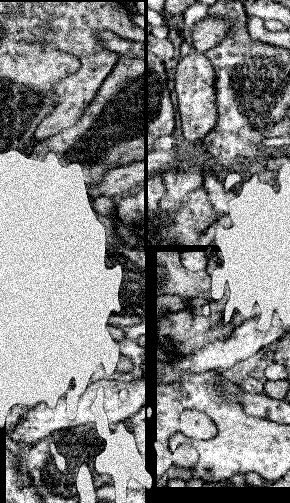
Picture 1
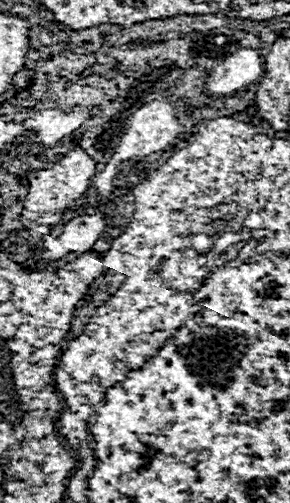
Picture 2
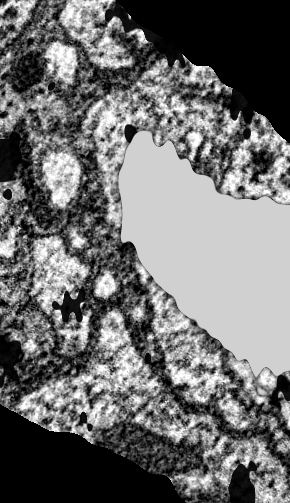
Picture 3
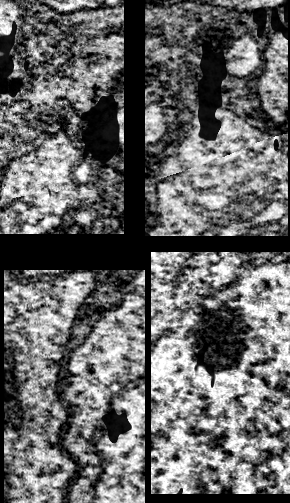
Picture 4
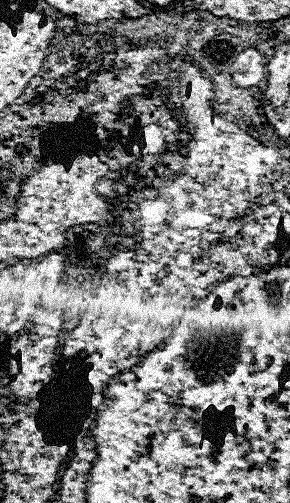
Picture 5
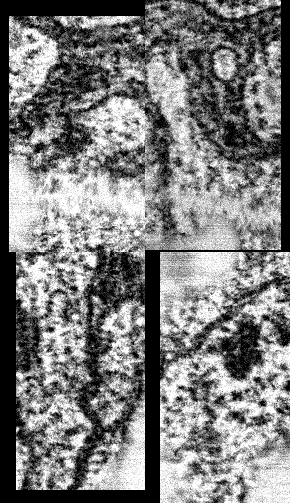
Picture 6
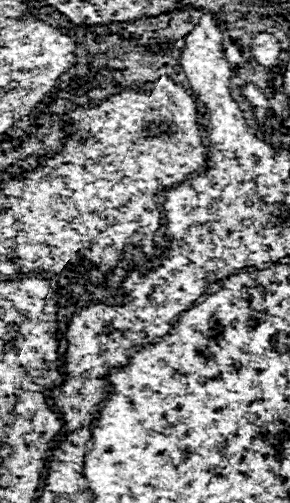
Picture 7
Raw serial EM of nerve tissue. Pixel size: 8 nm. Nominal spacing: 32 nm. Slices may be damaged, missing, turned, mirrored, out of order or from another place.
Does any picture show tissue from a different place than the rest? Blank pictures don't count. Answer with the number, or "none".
1

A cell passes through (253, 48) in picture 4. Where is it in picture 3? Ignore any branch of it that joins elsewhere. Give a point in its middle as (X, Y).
(62, 57)

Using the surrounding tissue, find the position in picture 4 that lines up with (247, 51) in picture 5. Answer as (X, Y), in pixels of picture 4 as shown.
(243, 38)

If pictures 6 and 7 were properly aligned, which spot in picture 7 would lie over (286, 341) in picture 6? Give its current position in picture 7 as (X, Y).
(254, 328)

